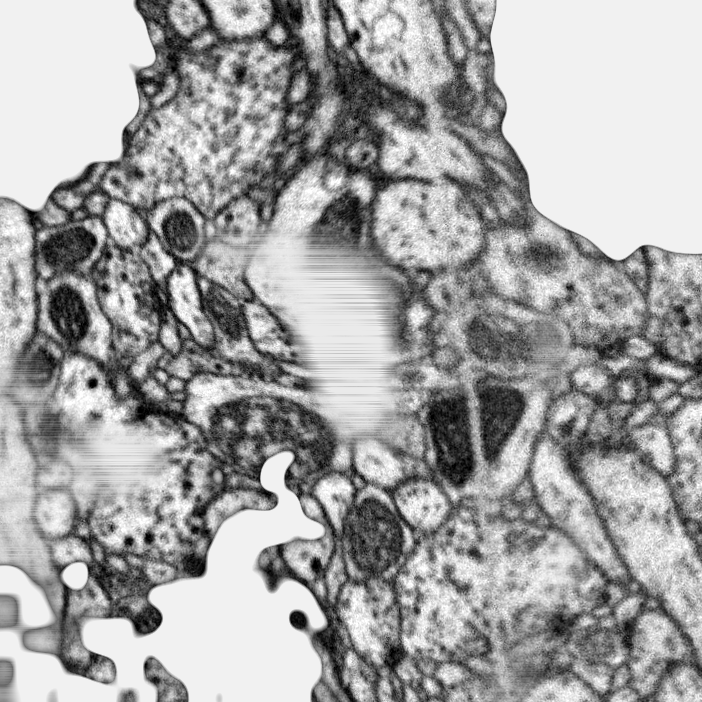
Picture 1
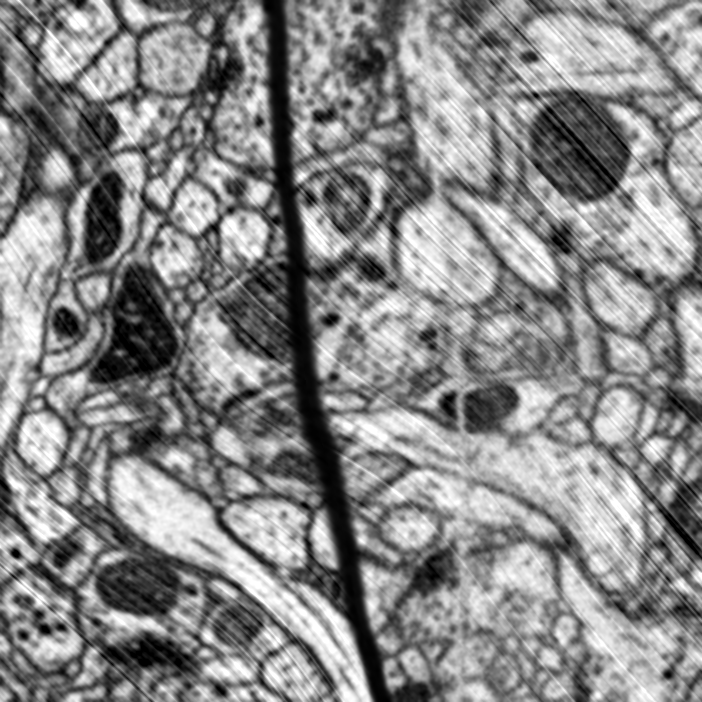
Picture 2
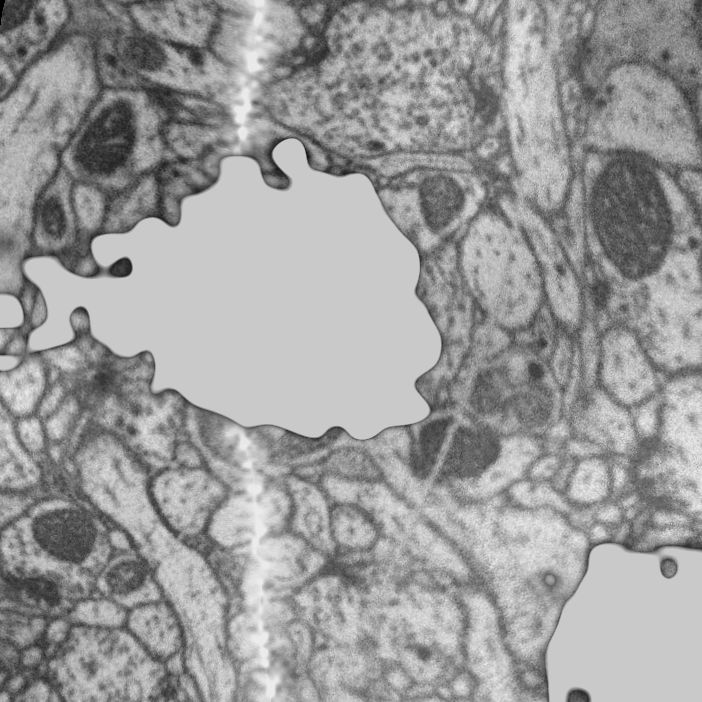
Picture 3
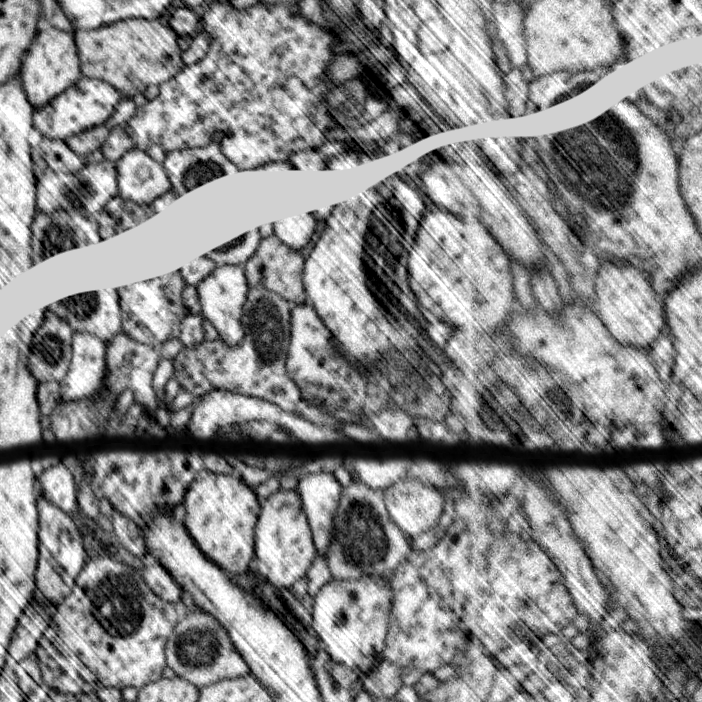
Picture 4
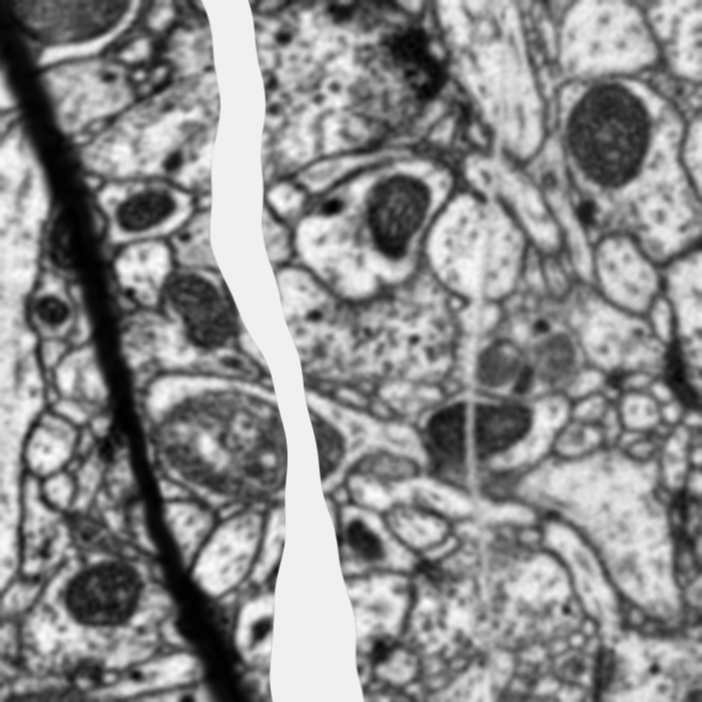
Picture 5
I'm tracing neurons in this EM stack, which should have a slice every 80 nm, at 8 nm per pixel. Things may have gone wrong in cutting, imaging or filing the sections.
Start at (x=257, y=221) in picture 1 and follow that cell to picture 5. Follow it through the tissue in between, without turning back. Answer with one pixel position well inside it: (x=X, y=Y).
(x=289, y=203)

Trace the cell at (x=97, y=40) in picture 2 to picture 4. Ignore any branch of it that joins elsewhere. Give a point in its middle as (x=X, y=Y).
(x=13, y=17)

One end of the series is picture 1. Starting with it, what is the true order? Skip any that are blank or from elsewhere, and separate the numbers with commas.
1, 4, 5, 3, 2

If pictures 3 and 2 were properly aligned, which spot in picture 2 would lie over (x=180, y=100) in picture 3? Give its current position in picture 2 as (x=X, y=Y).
(x=135, y=156)

